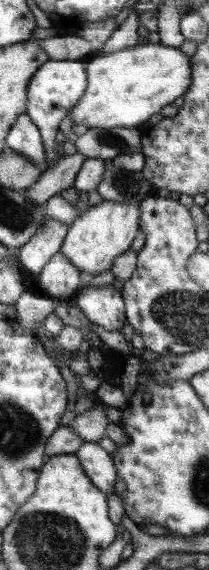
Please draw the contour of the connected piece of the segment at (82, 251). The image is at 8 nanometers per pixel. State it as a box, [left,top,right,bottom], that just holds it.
[59,200,141,276]

